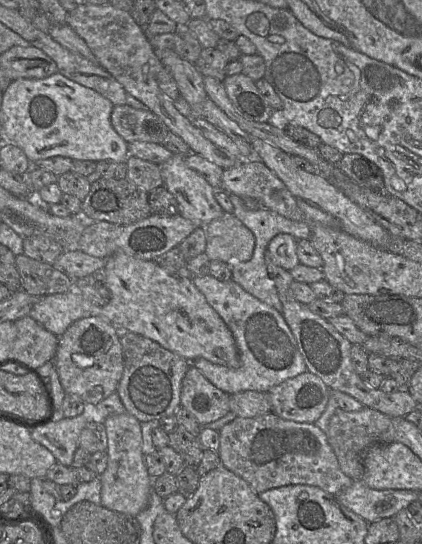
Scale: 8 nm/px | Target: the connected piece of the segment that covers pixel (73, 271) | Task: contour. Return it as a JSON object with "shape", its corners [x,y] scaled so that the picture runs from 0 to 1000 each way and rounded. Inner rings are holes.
{"shape":[[[190,460],[152,461],[126,489],[171,515],[197,515],[230,496],[246,494],[251,476],[220,472]]]}

